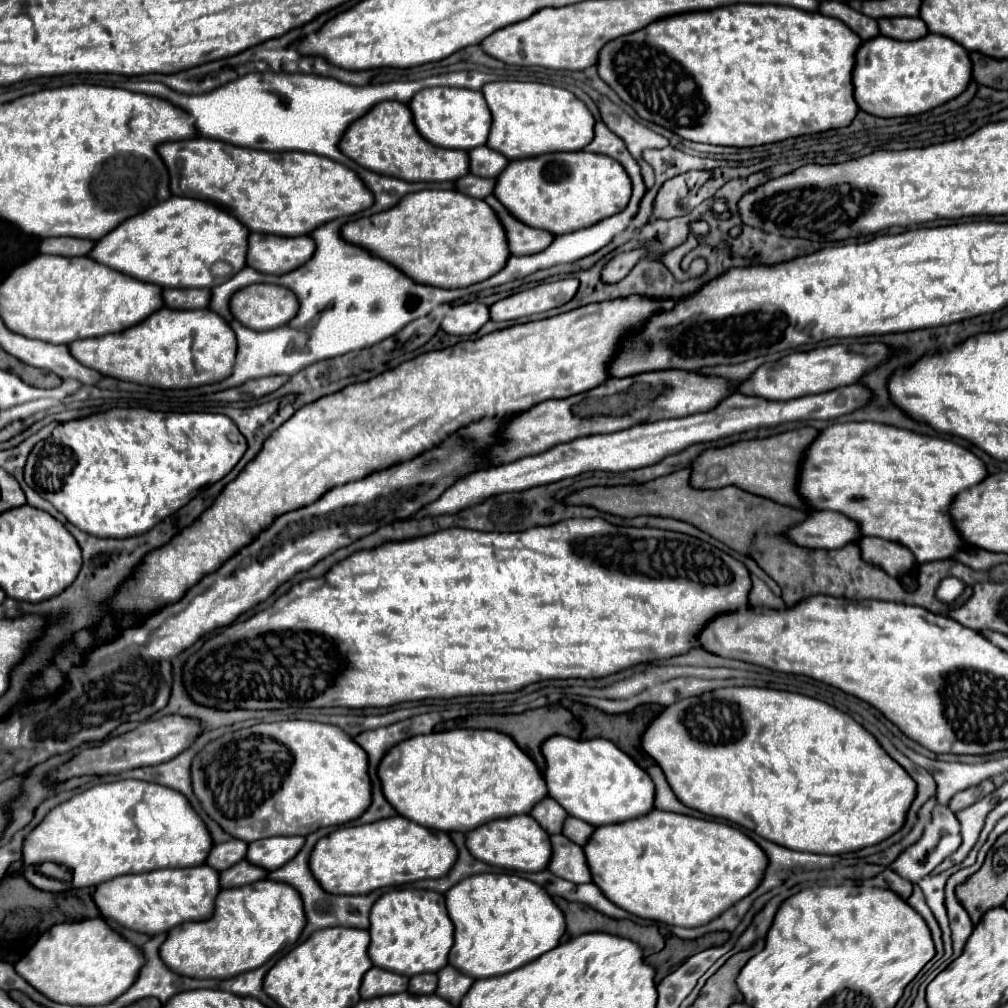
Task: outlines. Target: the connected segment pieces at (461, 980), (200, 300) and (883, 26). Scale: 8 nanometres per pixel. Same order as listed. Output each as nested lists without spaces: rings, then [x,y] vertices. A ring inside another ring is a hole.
[[[446,965],[444,969],[438,971],[436,995],[450,1001],[452,1005],[460,1005],[462,997],[466,995],[466,991],[470,991],[472,983],[474,983],[472,977],[466,977],[458,969],[454,969],[452,965]]]
[[[164,289],[164,305],[170,309],[206,309],[210,289]]]
[[[880,17],[878,27],[882,35],[900,41],[920,39],[928,33],[928,27],[920,17]]]

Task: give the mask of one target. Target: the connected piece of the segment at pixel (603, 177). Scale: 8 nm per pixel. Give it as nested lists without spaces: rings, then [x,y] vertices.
[[[574,151],[574,153],[546,153],[530,159],[510,161],[508,167],[498,175],[494,195],[508,207],[512,215],[518,215],[522,223],[528,223],[538,229],[546,229],[554,235],[572,233],[584,227],[590,227],[618,211],[622,211],[630,201],[632,185],[628,173],[618,165],[618,161],[588,151]]]

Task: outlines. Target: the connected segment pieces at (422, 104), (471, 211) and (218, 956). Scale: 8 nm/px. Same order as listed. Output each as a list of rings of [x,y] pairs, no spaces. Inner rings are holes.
[[[430,87],[414,95],[414,99],[410,101],[410,109],[414,113],[414,123],[420,135],[426,137],[436,147],[452,145],[452,149],[470,151],[474,147],[486,145],[492,125],[492,115],[482,91],[458,89],[458,87]]]
[[[418,191],[406,195],[396,207],[370,215],[360,217],[358,221],[350,221],[342,227],[342,237],[354,245],[368,249],[370,253],[378,255],[380,259],[392,263],[408,277],[414,277],[416,283],[436,285],[436,287],[468,287],[488,277],[496,275],[506,267],[510,255],[506,253],[506,233],[502,233],[502,223],[494,217],[494,209],[486,205],[484,199],[474,199],[458,191]]]
[[[256,881],[236,889],[222,889],[214,915],[198,923],[182,923],[170,929],[162,945],[164,963],[178,975],[196,979],[230,979],[262,967],[282,945],[294,945],[306,927],[302,899],[280,881]]]

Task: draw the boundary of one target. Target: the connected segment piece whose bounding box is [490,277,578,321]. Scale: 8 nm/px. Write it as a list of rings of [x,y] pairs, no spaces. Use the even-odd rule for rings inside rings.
[[[574,277],[538,285],[534,289],[526,289],[506,299],[500,299],[490,307],[490,317],[492,321],[514,321],[520,317],[542,313],[568,303],[576,295],[576,291],[578,291],[578,279]]]

